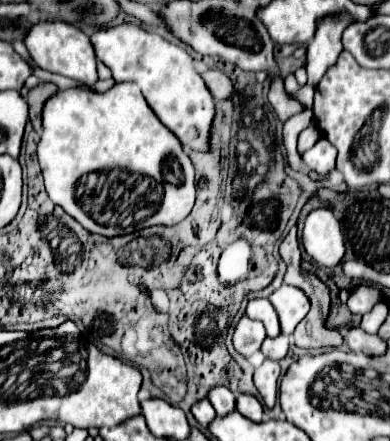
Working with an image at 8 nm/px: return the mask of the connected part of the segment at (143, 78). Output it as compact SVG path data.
M133 23L97 29L91 35L91 43L97 51L97 59L111 69L117 83L139 83L149 107L155 111L159 121L179 137L184 150L199 147L203 151L203 147L207 147L205 141L215 115L213 95L205 87L201 75L193 67L193 59L183 47L173 45L161 35L149 33Z

